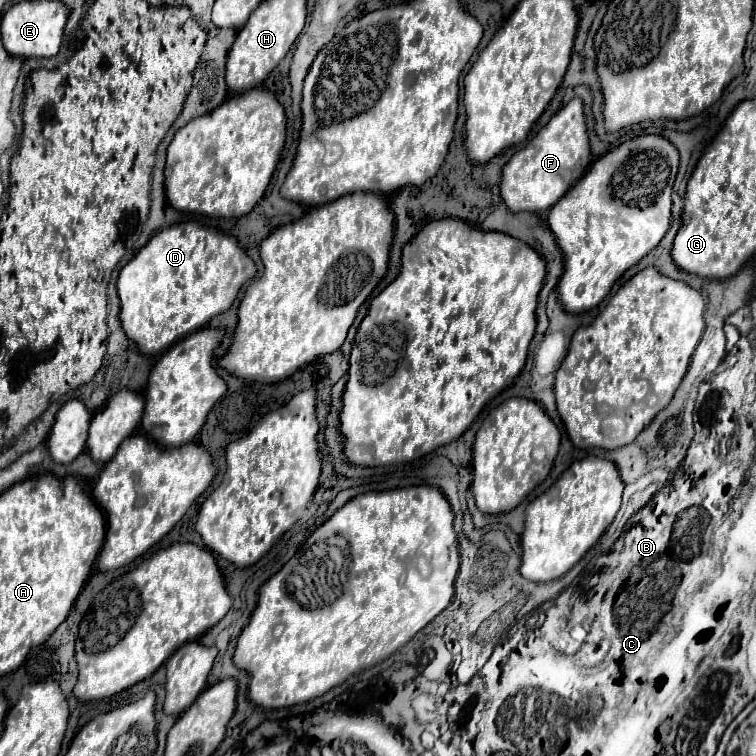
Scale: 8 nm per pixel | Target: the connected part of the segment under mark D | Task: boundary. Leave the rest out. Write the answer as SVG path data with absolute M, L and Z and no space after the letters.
M198 223L170 225L158 231L118 275L122 329L132 341L136 341L142 353L160 355L180 337L202 329L212 317L228 311L242 285L248 283L256 275L256 271L258 269L254 261L246 255L234 235L206 229Z

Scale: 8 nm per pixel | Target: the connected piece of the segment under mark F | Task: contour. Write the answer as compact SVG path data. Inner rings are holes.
M576 97L568 105L564 105L540 131L538 135L518 153L502 169L500 195L510 213L520 211L548 211L576 181L588 171L592 163L592 151L586 131L584 107Z

